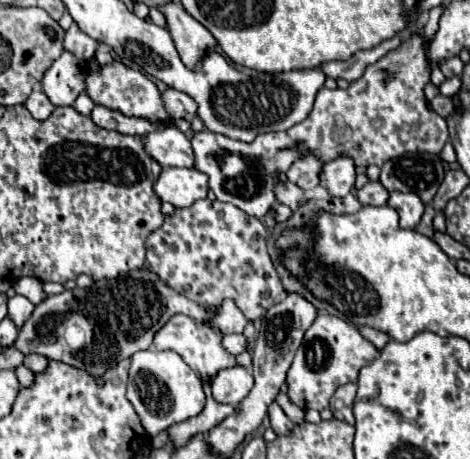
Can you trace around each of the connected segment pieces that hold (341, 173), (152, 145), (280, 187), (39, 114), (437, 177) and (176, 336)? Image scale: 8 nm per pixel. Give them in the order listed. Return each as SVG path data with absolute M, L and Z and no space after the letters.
M341 156L323 166L321 186L329 190L331 196L345 196L355 188L355 162L349 156Z
M173 126L145 134L143 144L145 144L145 152L153 156L163 168L171 168L171 166L195 168L191 140Z
M277 182L275 198L277 198L277 202L287 204L291 210L295 210L303 202L303 190L291 182Z
M33 90L33 94L27 98L25 108L31 112L31 116L39 122L47 120L51 116L51 112L55 110L55 106L49 102L49 98L45 96L45 92L41 90Z
M417 152L393 158L381 168L381 184L391 192L413 192L425 204L431 204L439 184L443 182L445 168L437 154Z
M177 314L173 316L157 334L155 334L155 348L157 350L175 350L177 354L181 354L181 358L205 380L213 380L217 376L217 372L221 372L223 368L233 368L235 364L235 356L229 354L223 346L223 332L215 326L211 326L209 322L197 322L189 316Z

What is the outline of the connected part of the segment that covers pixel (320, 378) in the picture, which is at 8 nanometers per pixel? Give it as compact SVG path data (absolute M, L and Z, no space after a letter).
M319 314L311 328L305 332L303 344L299 346L295 360L287 372L287 394L291 402L303 410L313 408L321 412L329 406L329 398L335 394L335 390L347 382L357 382L359 370L377 356L379 350L367 338L363 338L355 324L331 314Z

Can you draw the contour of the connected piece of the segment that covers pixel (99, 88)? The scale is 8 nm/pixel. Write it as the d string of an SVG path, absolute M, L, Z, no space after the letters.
M113 60L103 68L95 68L95 64L87 64L85 76L85 92L93 100L93 104L103 104L105 108L123 112L123 116L147 116L147 120L159 120L159 126L165 128L163 120L171 120L167 108L163 108L163 96L157 84L139 70L125 66L121 60Z

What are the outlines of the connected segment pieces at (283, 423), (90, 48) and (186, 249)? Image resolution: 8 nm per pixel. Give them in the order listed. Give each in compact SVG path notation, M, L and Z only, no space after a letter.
M273 402L269 406L269 420L271 420L271 428L275 430L277 436L287 436L287 434L291 434L291 428L295 428L295 424L285 416L285 412L279 408L277 402Z
M73 22L71 28L65 32L65 50L75 54L79 60L91 60L91 56L95 54L95 50L101 44L93 38L89 38L85 32L79 30L79 26Z
M205 198L189 208L177 208L173 216L165 216L165 224L147 238L147 262L151 264L151 270L159 274L159 278L167 280L171 288L187 298L205 306L221 304L225 298L233 298L247 320L257 320L273 304L273 298L283 292L275 266L267 254L265 234L265 226L255 216L245 214L233 204Z

